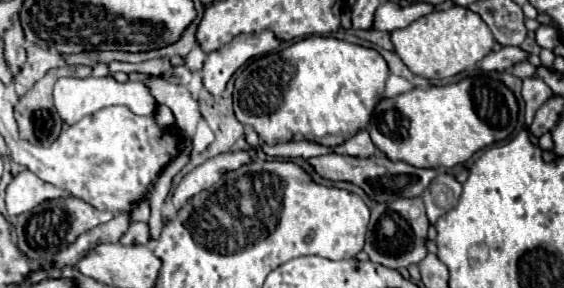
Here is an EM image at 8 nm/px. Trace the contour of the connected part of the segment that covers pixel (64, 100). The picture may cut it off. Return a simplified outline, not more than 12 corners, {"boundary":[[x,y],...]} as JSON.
{"boundary":[[59,78],[55,108],[69,126],[105,106],[153,116],[157,102],[143,84]]}

